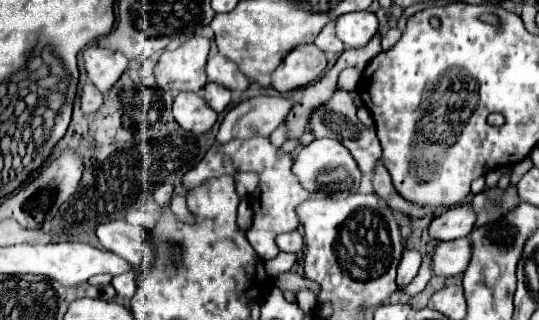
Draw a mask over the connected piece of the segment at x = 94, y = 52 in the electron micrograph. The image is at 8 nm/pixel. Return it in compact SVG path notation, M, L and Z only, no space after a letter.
M95 45L85 49L83 61L85 61L87 77L91 79L91 83L95 87L99 87L99 91L111 89L129 63L123 53L111 51L111 49L101 49Z

